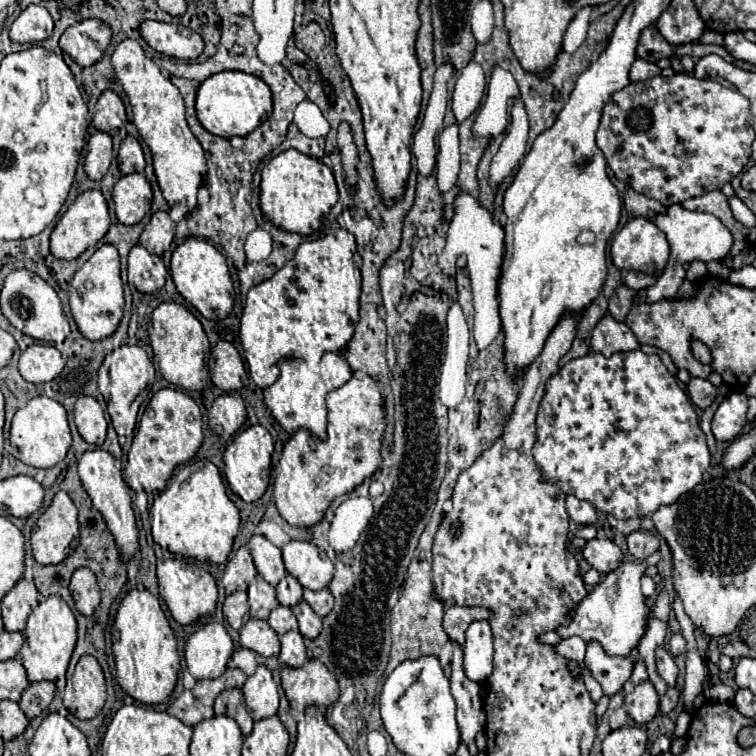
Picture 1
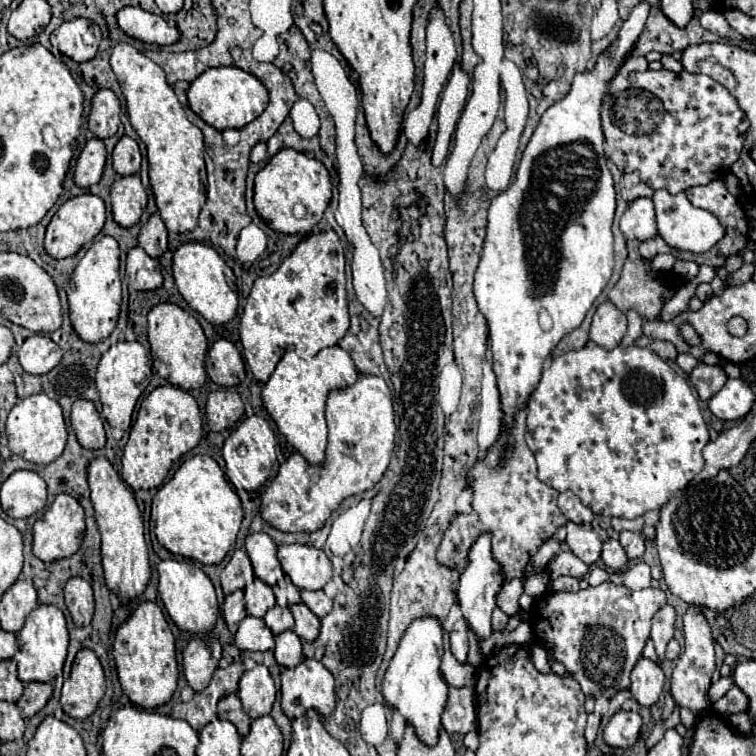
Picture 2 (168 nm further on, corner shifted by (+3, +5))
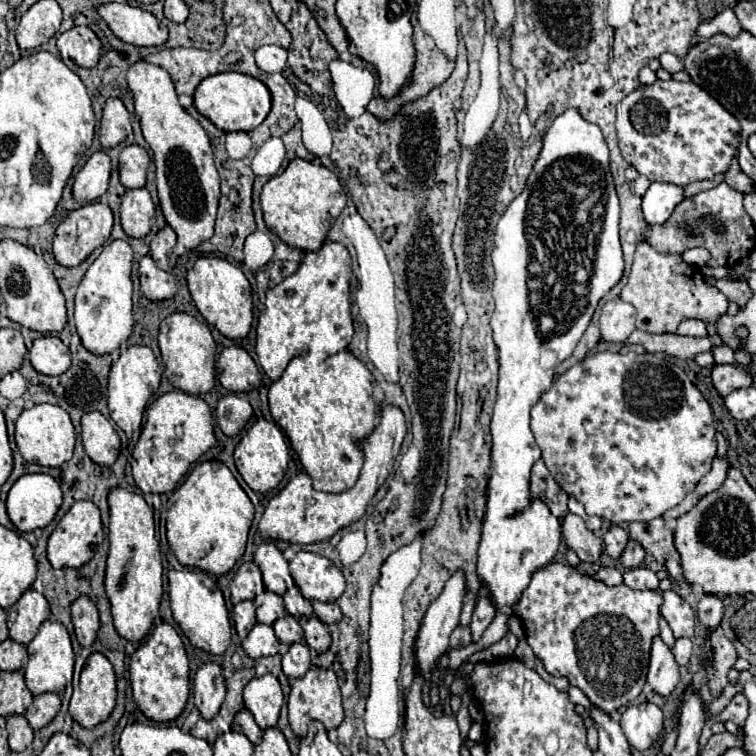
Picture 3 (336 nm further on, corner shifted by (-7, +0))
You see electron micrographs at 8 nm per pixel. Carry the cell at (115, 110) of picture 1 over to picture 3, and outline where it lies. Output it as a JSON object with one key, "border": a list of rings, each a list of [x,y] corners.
{"border":[[[109,98],[105,102],[99,132],[101,132],[103,148],[115,148],[119,142],[123,142],[133,132],[131,116],[119,98]]]}

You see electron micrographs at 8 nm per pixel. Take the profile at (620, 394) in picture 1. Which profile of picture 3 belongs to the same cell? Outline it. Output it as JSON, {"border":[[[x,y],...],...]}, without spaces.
{"border":[[[605,351],[577,362],[567,372],[557,376],[553,380],[553,386],[547,392],[543,392],[539,402],[533,406],[533,410],[531,410],[531,430],[535,434],[537,446],[543,452],[543,462],[549,468],[555,482],[571,498],[581,502],[589,516],[595,514],[595,516],[599,516],[603,520],[609,520],[613,524],[649,522],[653,518],[663,516],[667,510],[675,508],[697,486],[697,482],[711,470],[711,462],[713,462],[715,452],[717,452],[713,412],[711,412],[711,406],[707,404],[707,400],[703,398],[703,394],[693,386],[693,382],[687,378],[687,374],[679,366],[671,364],[665,356],[649,354],[649,352],[645,352],[645,354],[635,354],[635,352],[627,352],[627,354],[617,352],[617,354],[613,354],[613,352]]]}

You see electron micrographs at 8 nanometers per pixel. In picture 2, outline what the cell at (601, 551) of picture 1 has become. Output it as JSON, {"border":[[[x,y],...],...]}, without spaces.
{"border":[[[567,521],[567,539],[565,543],[569,545],[571,553],[575,553],[583,563],[593,565],[599,555],[601,555],[601,545],[603,541],[599,539],[599,535],[583,525],[577,525],[573,521]]]}

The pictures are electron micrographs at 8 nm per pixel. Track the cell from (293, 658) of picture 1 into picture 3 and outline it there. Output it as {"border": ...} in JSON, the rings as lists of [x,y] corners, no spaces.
{"border":[[[295,642],[283,654],[283,672],[289,678],[303,678],[311,666],[311,650],[305,642]]]}

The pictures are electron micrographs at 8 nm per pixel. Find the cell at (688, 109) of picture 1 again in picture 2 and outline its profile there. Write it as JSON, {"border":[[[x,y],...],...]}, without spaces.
{"border":[[[647,69],[643,73],[631,73],[629,75],[629,87],[625,91],[615,93],[615,95],[607,95],[603,99],[603,105],[601,105],[601,129],[603,129],[603,135],[605,135],[605,139],[603,139],[605,155],[619,167],[619,171],[623,171],[623,173],[637,171],[641,181],[645,181],[651,189],[667,189],[669,193],[679,193],[679,191],[691,189],[695,185],[707,185],[713,179],[723,179],[729,173],[729,167],[739,159],[747,127],[749,127],[749,121],[745,119],[743,111],[739,109],[737,99],[723,85],[719,85],[717,81],[713,81],[707,75],[693,75],[693,73],[687,73],[687,71],[673,73],[673,71],[667,71],[667,69],[661,69],[661,71]]]}

